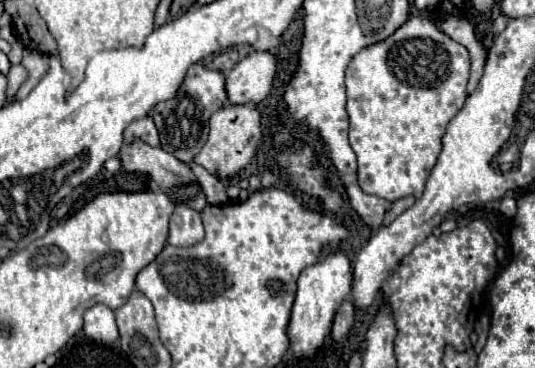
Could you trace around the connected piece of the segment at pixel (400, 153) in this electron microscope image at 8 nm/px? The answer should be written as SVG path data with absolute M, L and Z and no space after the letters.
M409 18L387 40L365 46L351 60L345 76L349 142L359 162L359 186L389 202L405 196L421 196L425 182L441 154L441 138L449 120L463 108L469 80L469 52L437 28L431 18Z

